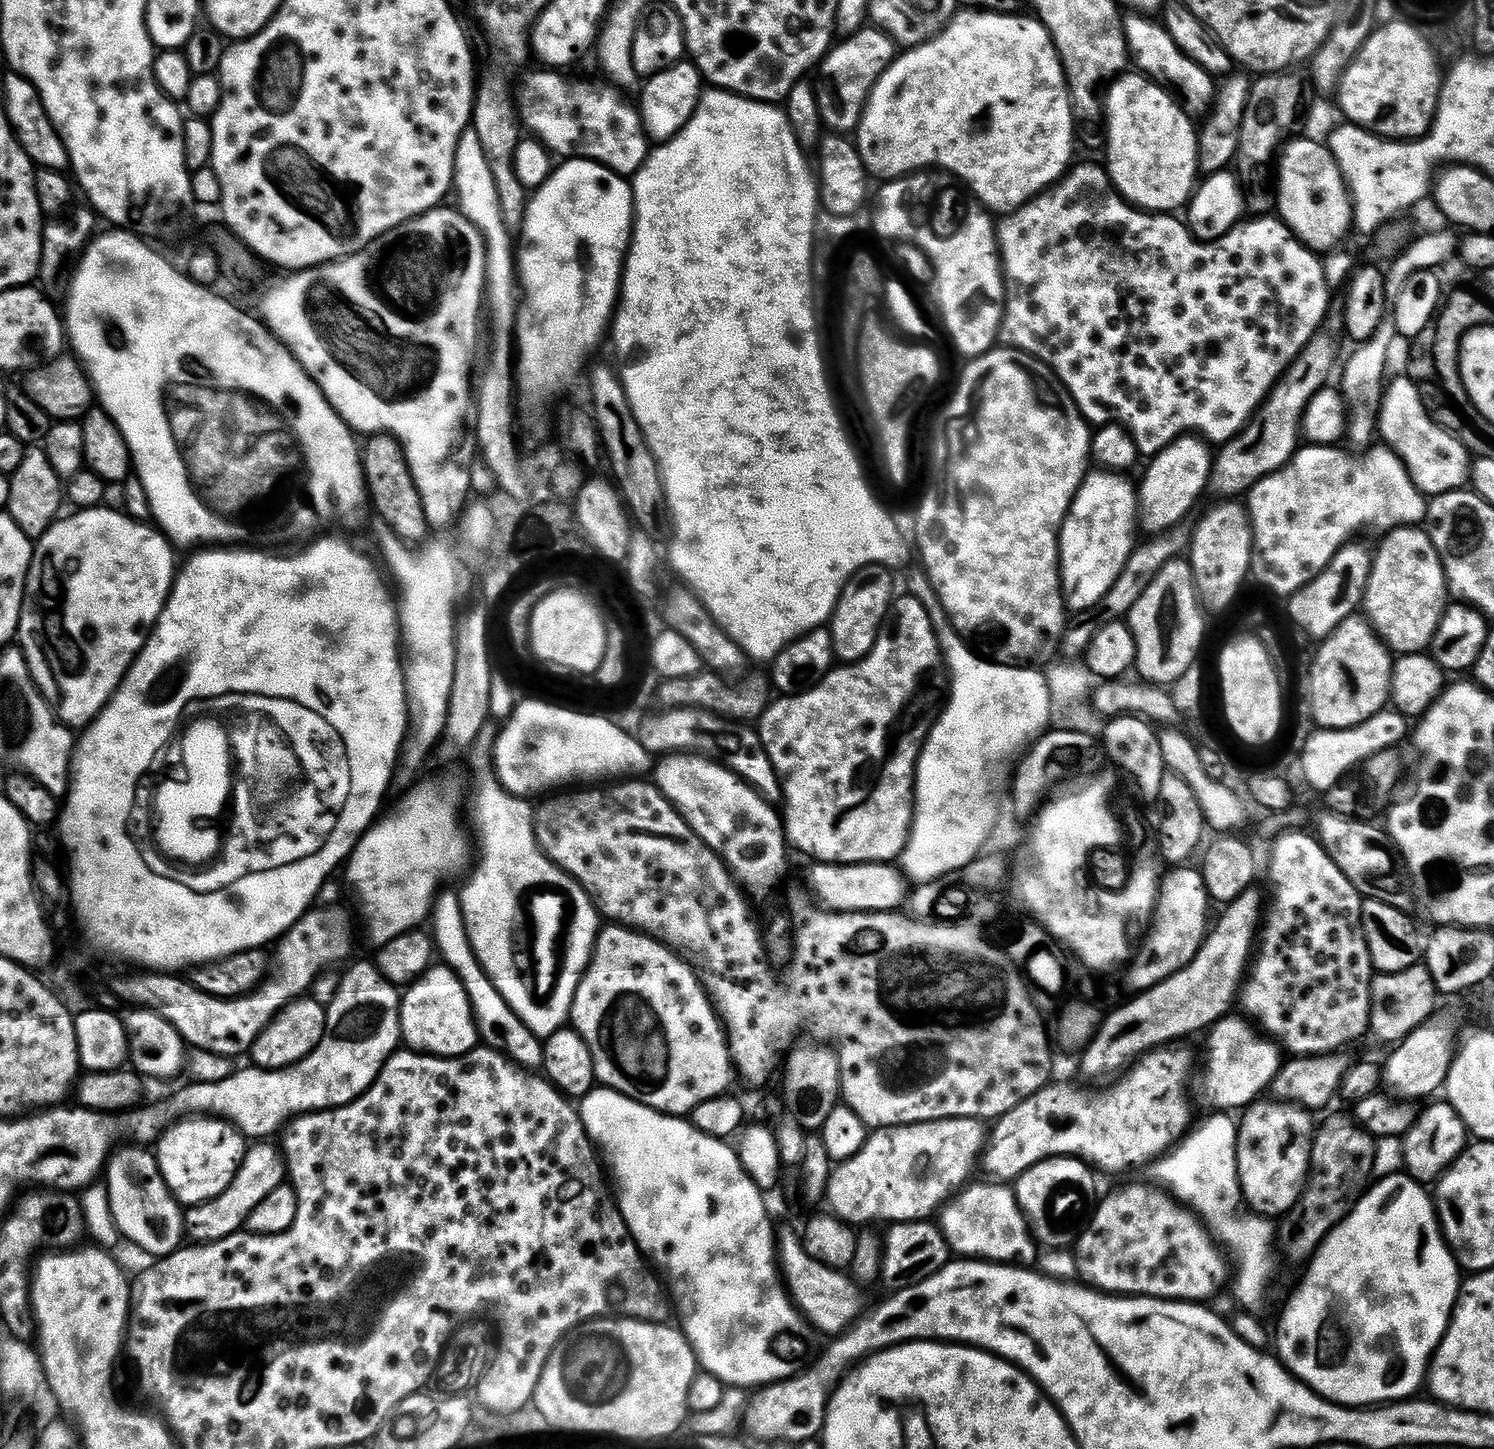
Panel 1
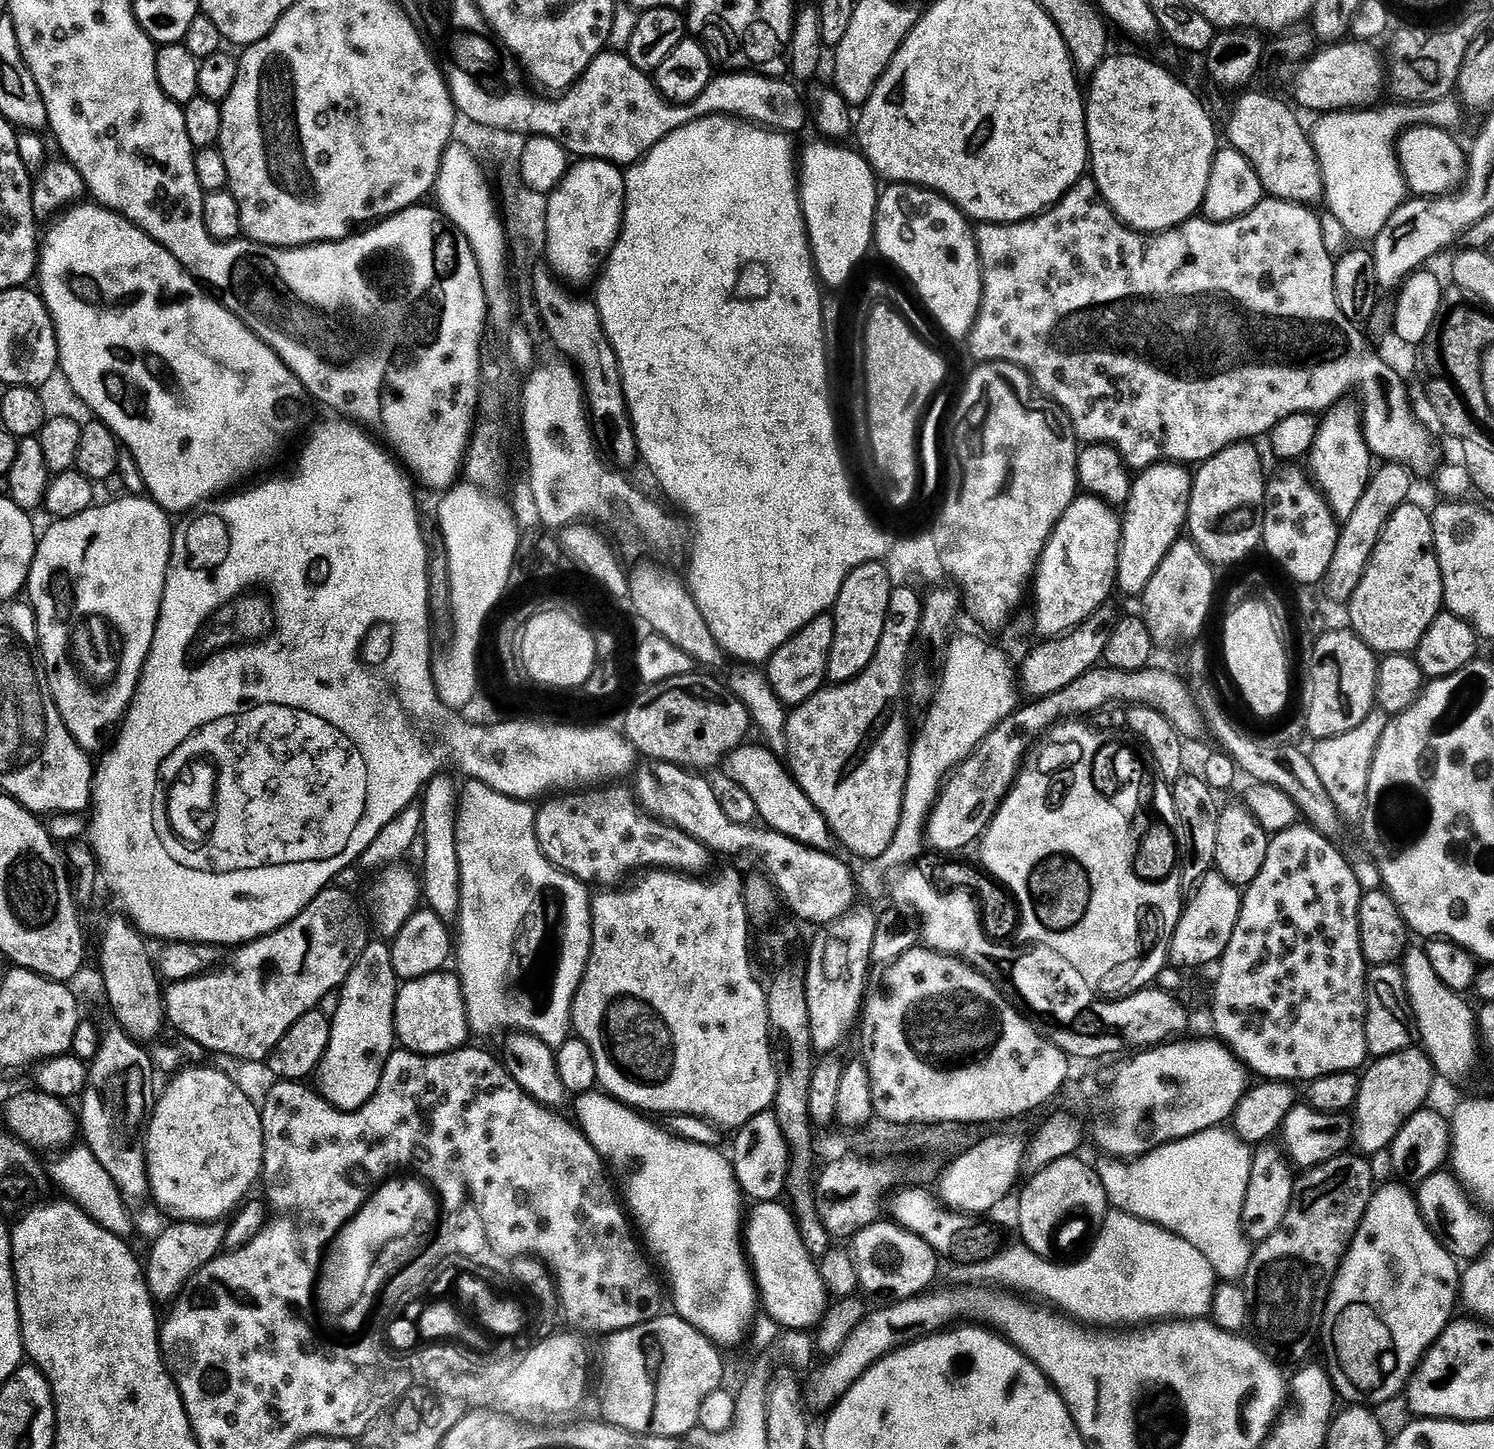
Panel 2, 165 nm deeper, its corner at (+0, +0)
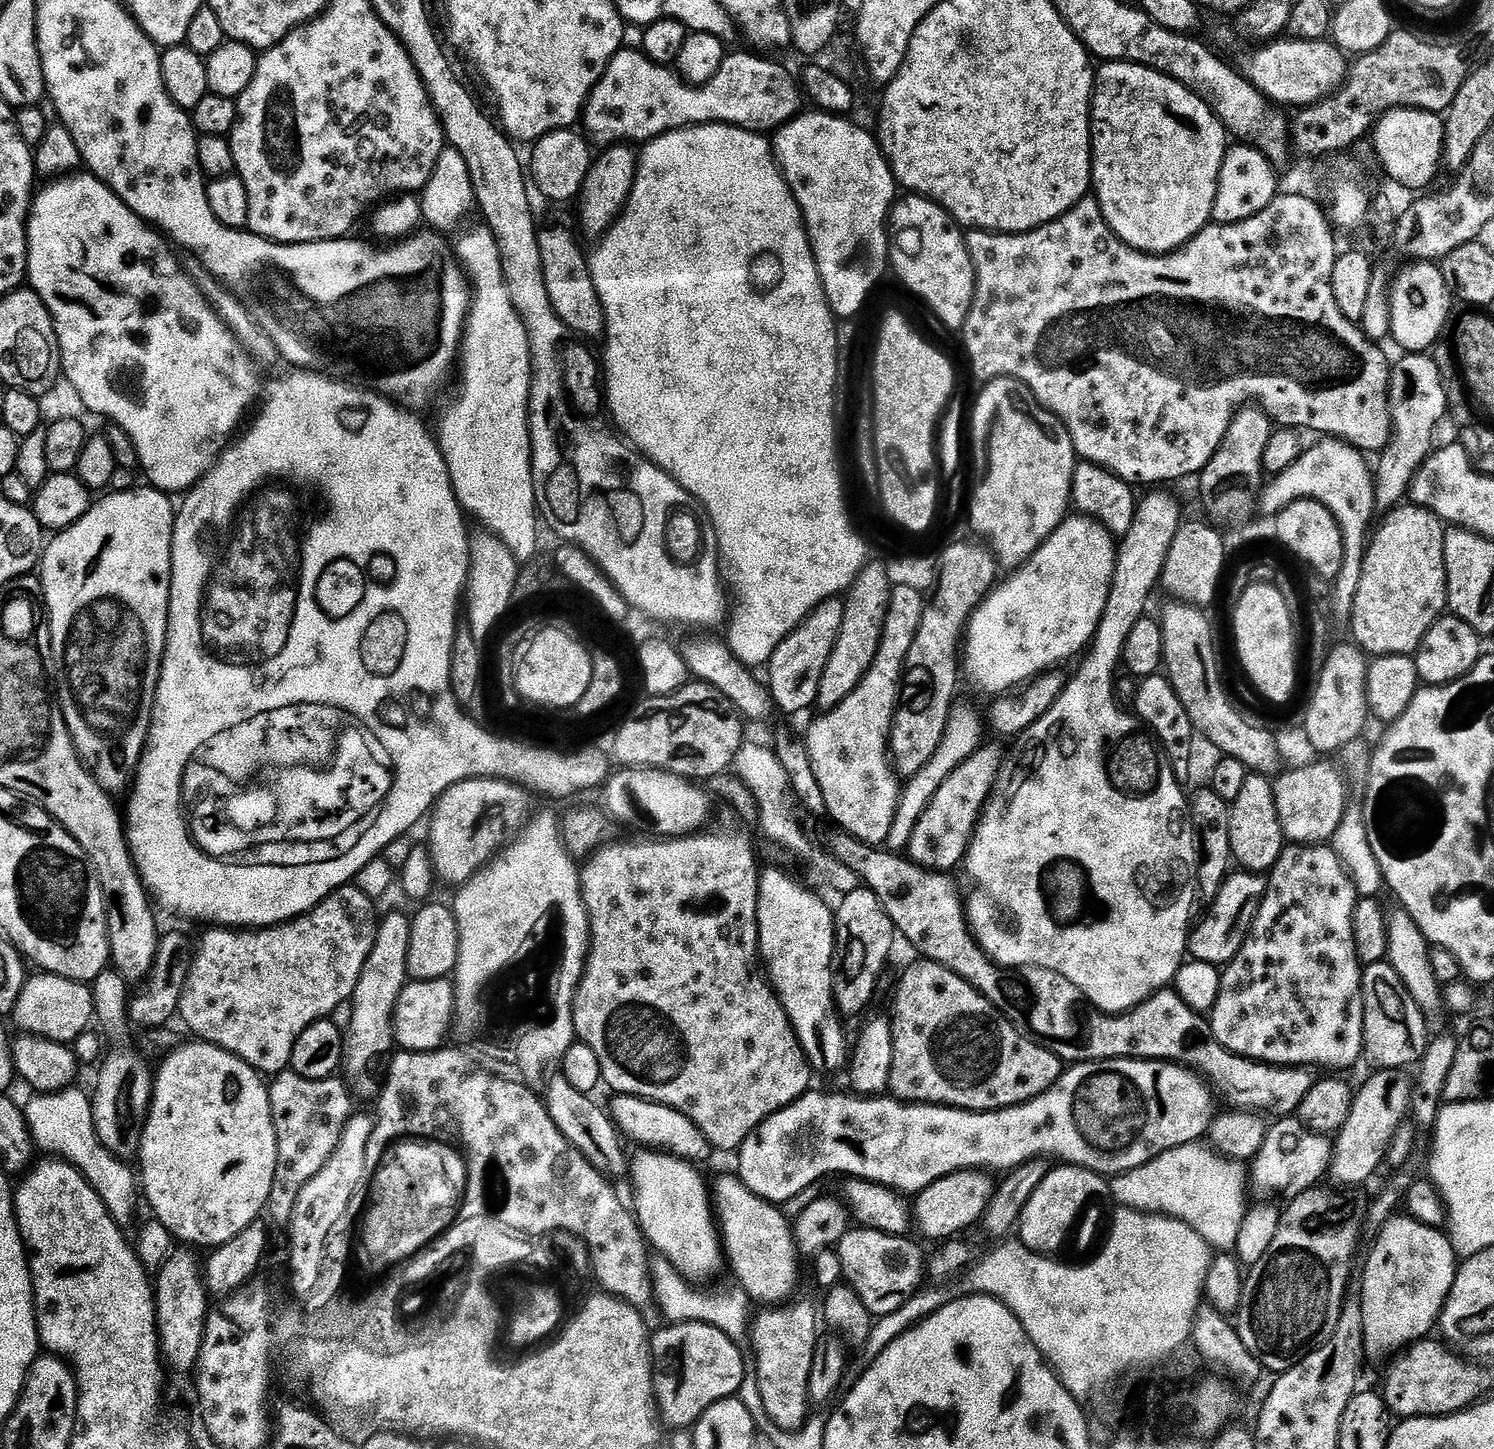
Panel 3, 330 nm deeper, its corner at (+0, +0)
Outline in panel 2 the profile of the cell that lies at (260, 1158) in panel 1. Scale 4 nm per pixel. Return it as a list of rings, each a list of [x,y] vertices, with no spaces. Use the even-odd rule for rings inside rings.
[[[172,1222],[167,1228],[168,1225],[155,1237],[156,1245],[148,1256],[148,1264],[146,1260],[148,1291],[156,1302],[174,1300],[195,1272],[221,1255],[228,1233],[227,1227],[220,1222]]]

